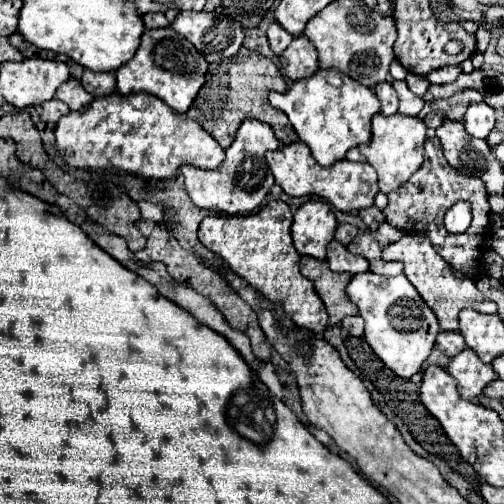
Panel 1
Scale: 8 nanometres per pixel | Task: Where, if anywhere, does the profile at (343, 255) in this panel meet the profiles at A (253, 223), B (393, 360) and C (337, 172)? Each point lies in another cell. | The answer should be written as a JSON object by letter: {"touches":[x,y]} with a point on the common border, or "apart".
{"A":"apart","B":{"touches":[361,272]},"C":"apart"}

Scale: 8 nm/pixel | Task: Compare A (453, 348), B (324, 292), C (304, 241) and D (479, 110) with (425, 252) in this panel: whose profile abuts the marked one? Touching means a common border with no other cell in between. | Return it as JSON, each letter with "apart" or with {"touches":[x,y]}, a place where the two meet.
{"A":{"touches":[449,330]},"B":"apart","C":"apart","D":"apart"}

